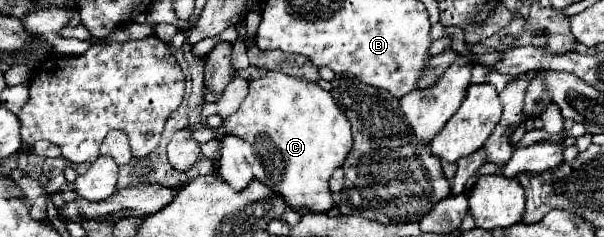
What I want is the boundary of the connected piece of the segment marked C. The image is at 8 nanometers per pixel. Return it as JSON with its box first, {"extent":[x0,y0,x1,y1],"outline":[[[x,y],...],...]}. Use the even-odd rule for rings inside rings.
{"extent":[192,72,352,212],"outline":[[[268,72],[266,76],[250,82],[246,100],[240,104],[236,114],[224,119],[220,128],[197,126],[192,137],[203,144],[215,134],[227,134],[229,131],[252,144],[256,154],[254,176],[284,196],[292,208],[306,206],[310,212],[326,212],[334,206],[328,180],[334,168],[342,166],[350,152],[352,136],[350,122],[336,106],[330,92],[304,78]]]}

